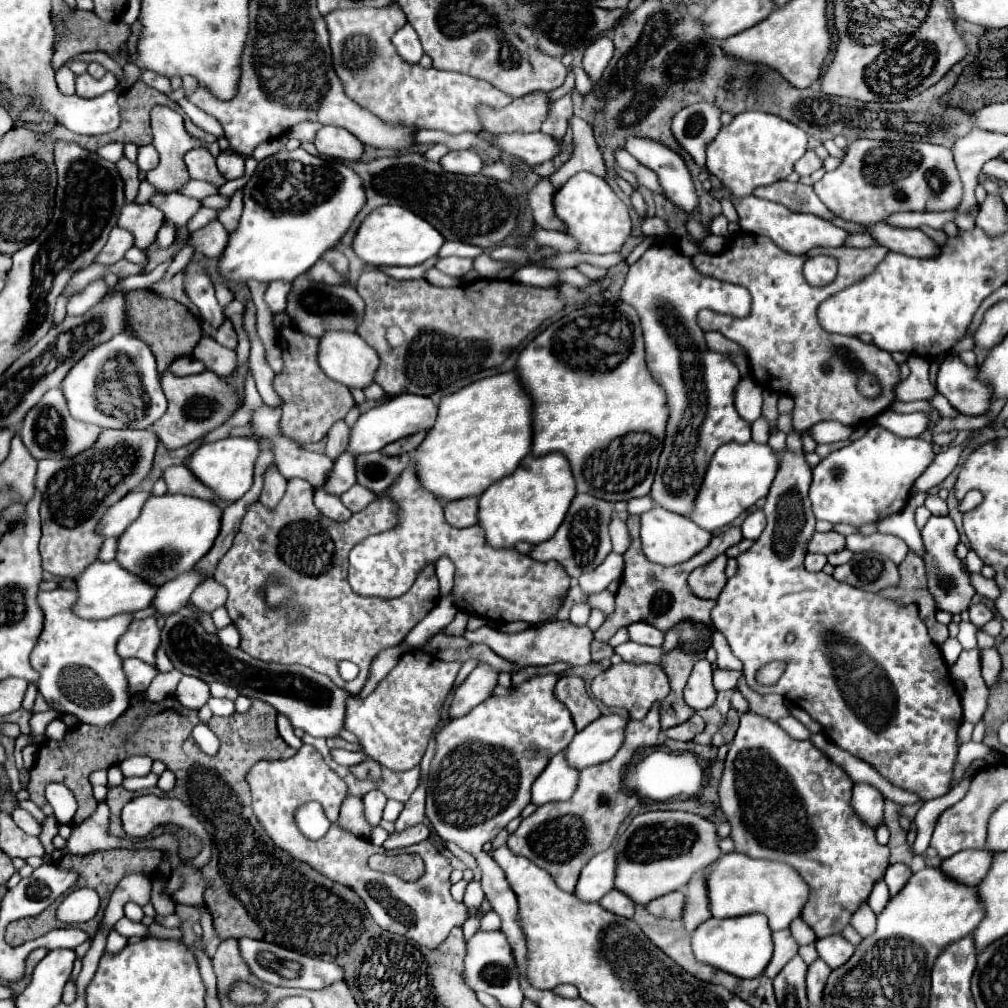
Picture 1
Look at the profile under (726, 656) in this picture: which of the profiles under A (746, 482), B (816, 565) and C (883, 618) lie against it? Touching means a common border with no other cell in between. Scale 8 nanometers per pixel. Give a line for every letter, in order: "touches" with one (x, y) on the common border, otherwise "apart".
A: apart
B: apart
C: touches (730, 647)

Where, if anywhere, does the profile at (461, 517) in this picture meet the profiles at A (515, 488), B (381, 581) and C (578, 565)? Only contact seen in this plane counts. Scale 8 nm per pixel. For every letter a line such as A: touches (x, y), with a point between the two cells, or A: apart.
A: touches (478, 509)
B: touches (452, 525)
C: apart

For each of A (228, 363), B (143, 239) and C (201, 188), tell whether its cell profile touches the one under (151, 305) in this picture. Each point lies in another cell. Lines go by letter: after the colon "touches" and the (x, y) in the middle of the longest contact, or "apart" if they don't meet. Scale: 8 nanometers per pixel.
A: touches (196, 343)
B: apart
C: apart

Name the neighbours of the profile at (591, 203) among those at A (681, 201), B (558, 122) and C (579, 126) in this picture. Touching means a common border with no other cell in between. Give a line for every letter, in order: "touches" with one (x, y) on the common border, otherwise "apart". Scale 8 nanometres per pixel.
A: apart
B: apart
C: touches (581, 171)

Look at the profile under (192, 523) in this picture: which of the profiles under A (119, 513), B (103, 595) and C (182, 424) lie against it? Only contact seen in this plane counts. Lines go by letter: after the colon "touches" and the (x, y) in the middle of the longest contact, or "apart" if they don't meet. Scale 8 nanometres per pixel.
A: touches (136, 517)
B: touches (134, 574)
C: apart

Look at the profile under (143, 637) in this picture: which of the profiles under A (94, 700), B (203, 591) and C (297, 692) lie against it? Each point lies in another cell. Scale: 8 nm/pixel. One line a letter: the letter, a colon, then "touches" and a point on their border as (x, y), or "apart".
A: touches (118, 641)
B: apart
C: touches (160, 638)

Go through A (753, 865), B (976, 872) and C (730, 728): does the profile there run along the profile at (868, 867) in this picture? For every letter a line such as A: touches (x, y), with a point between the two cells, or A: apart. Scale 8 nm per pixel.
A: touches (785, 863)
B: apart
C: touches (737, 728)

